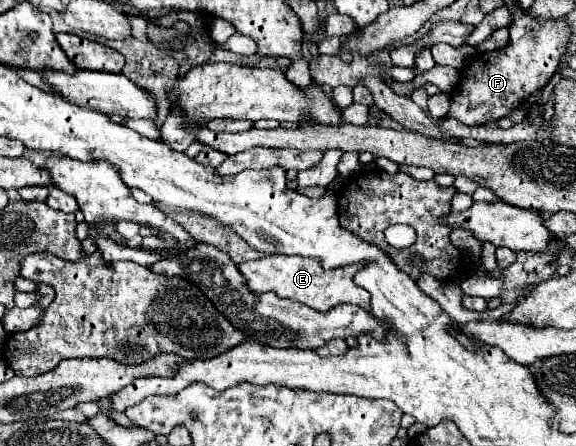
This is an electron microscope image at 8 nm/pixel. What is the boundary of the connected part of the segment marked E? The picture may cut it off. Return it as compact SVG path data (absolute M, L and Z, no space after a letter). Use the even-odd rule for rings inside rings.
M265 256L259 260L251 260L251 262L243 262L239 266L241 274L247 280L247 286L251 292L255 294L263 294L263 292L275 292L279 298L289 298L289 300L297 300L301 304L307 304L319 312L327 312L333 306L339 304L355 304L367 312L371 312L371 304L369 304L369 292L363 290L361 286L355 286L353 282L353 274L355 270L361 270L363 266L359 266L359 262L355 262L355 266L341 266L335 270L323 270L323 266L319 266L317 258L303 258L303 256Z

